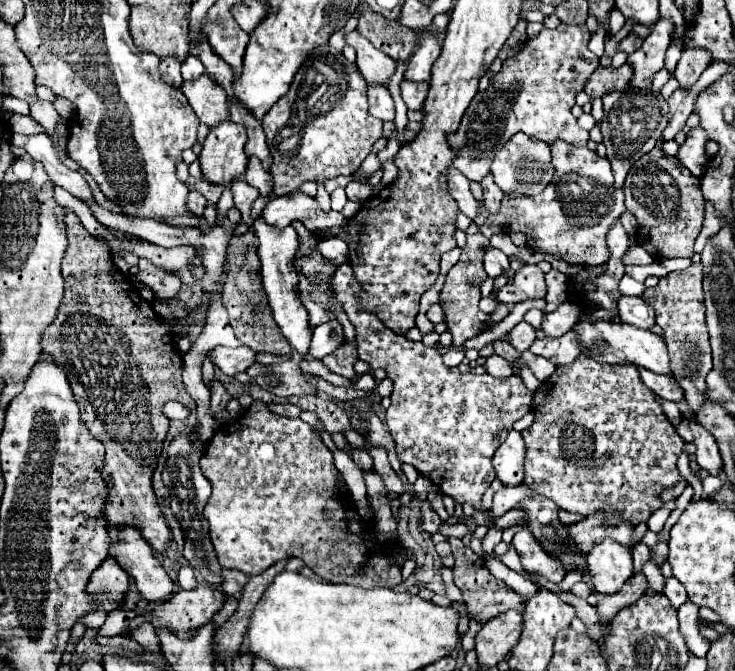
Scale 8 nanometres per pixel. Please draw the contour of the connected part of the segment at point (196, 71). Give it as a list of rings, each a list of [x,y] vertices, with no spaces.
[[[189,54],[189,56],[187,56],[187,62],[183,62],[183,66],[181,66],[181,74],[183,74],[183,78],[185,78],[185,80],[199,78],[201,72],[205,72],[203,62],[201,62],[199,58],[195,58],[193,54]]]

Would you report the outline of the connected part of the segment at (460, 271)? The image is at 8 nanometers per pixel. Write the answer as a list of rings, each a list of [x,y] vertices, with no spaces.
[[[471,224],[467,228],[467,244],[465,244],[465,248],[461,252],[461,258],[447,272],[443,290],[439,294],[439,306],[445,312],[445,324],[447,324],[447,330],[453,334],[453,344],[457,348],[461,348],[465,340],[477,336],[485,328],[485,322],[489,318],[489,314],[481,312],[479,306],[477,306],[479,300],[481,300],[479,286],[487,278],[487,274],[483,270],[483,254],[487,252],[487,248],[489,248],[489,240],[483,234],[479,234],[479,228],[475,224]]]

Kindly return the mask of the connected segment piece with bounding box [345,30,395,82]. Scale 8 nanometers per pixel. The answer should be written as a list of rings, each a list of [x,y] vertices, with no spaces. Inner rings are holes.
[[[357,30],[345,34],[345,44],[355,48],[357,66],[367,82],[385,82],[387,76],[395,72],[395,62],[387,54],[379,52],[367,38],[363,38]]]

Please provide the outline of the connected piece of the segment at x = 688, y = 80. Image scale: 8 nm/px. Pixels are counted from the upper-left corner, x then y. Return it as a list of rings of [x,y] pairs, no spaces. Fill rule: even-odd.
[[[685,48],[673,76],[679,80],[681,86],[691,86],[709,64],[711,64],[711,54],[707,50]]]

